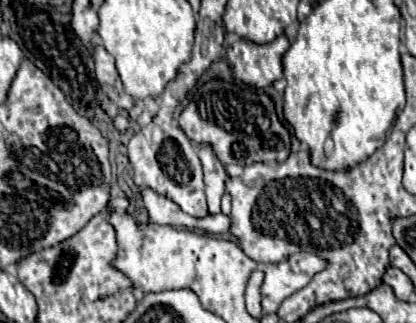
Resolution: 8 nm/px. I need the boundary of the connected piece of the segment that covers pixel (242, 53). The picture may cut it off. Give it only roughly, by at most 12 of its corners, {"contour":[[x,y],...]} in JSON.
{"contour":[[284,34],[262,46],[238,38],[226,62],[240,82],[266,88],[282,78]]}

